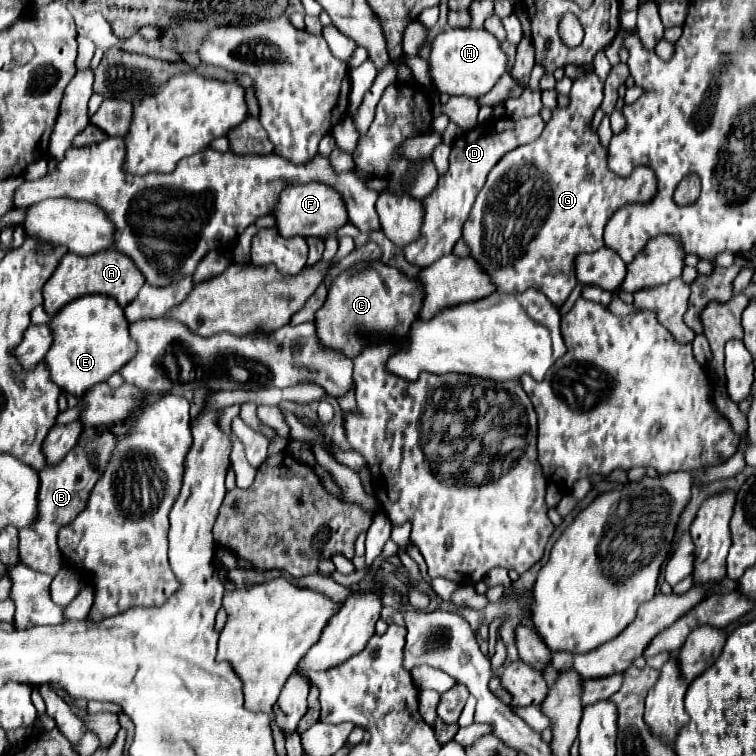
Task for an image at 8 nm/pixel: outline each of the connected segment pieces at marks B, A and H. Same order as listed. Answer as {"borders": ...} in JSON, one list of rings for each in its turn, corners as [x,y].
{"borders":[[[[98,426],[96,430],[84,428],[82,436],[78,438],[78,444],[66,454],[64,460],[56,466],[44,468],[38,474],[40,476],[38,524],[34,524],[34,528],[22,528],[18,532],[20,564],[26,564],[28,568],[34,568],[34,570],[50,574],[50,576],[58,574],[58,570],[62,568],[62,554],[56,544],[58,530],[64,524],[70,524],[78,516],[78,512],[82,512],[82,508],[86,508],[88,496],[90,496],[94,484],[98,482],[98,478],[102,476],[102,472],[108,464],[108,458],[112,456],[114,446],[116,446],[116,438],[110,432],[106,432],[104,426]]],[[[106,250],[106,252],[92,254],[92,256],[78,256],[78,254],[68,252],[60,260],[60,264],[54,270],[54,274],[50,276],[50,280],[44,284],[44,290],[42,290],[44,310],[48,316],[54,316],[62,306],[66,306],[68,302],[72,302],[80,296],[86,296],[86,294],[112,296],[124,308],[136,298],[136,294],[144,286],[144,282],[146,280],[142,276],[142,272],[138,272],[134,262],[118,250]]],[[[450,28],[440,32],[430,42],[430,80],[440,94],[480,98],[498,82],[506,72],[506,54],[500,50],[500,42],[486,30],[476,28]]]]}

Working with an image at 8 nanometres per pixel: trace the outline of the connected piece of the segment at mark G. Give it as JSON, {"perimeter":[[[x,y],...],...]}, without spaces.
{"perimeter":[[[584,74],[574,80],[570,104],[552,110],[552,118],[546,122],[538,140],[508,152],[488,174],[488,180],[472,206],[470,218],[464,224],[462,238],[468,242],[478,264],[492,276],[498,292],[516,294],[526,288],[538,288],[538,292],[548,296],[556,306],[562,306],[576,286],[574,258],[582,252],[596,252],[604,246],[604,226],[622,204],[652,200],[656,192],[656,176],[652,168],[635,168],[628,178],[614,176],[614,172],[606,168],[606,148],[600,144],[598,134],[590,124],[602,98],[604,82],[600,82],[596,74]]]}

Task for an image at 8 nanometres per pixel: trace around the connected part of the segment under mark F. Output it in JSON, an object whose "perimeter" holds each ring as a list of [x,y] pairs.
{"perimeter":[[[292,184],[290,188],[282,190],[282,196],[278,196],[278,204],[274,206],[272,216],[276,218],[276,230],[280,236],[324,236],[334,234],[338,228],[342,228],[348,222],[348,214],[344,208],[342,196],[324,184]]]}

